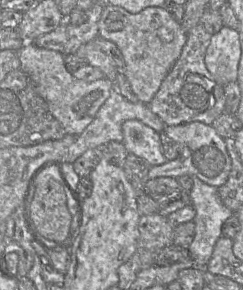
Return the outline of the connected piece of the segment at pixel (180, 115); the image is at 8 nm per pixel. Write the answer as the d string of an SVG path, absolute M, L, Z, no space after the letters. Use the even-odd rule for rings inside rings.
M201 23L187 31L187 40L179 58L148 104L165 126L197 121L211 125L225 111L224 88L213 79L205 65L205 52L211 36Z

